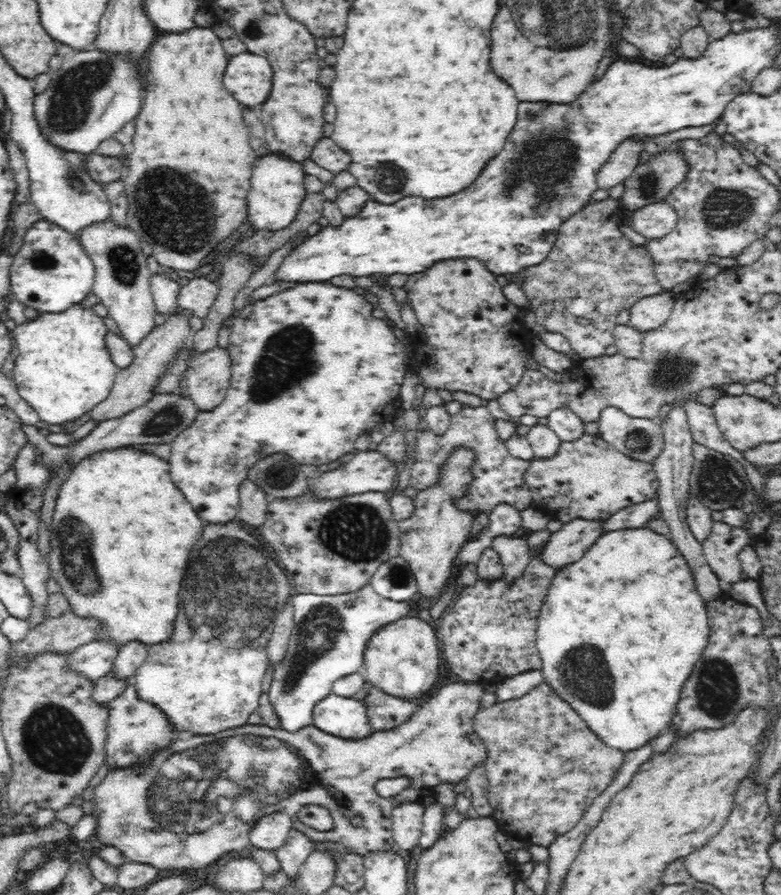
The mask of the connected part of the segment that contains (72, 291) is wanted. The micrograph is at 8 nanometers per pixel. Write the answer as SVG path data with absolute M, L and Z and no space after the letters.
M46 220L32 224L20 252L13 256L9 279L12 296L39 313L61 313L90 294L95 279L92 259L72 233Z

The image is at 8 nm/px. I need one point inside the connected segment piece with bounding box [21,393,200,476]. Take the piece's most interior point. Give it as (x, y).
(165, 415)

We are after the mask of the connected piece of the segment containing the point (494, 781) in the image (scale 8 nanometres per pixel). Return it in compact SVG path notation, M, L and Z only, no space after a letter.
M546 682L538 684L525 696L478 709L473 716L473 727L487 748L484 765L489 782L487 799L491 817L498 822L504 834L547 849L558 836L567 834L578 824L586 808L608 788L624 762L625 752L600 740L583 718L560 700Z

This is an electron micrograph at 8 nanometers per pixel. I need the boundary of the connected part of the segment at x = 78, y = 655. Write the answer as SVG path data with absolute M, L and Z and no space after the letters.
M94 640L66 653L66 667L82 673L95 685L102 676L112 671L118 651L118 645L110 641Z

